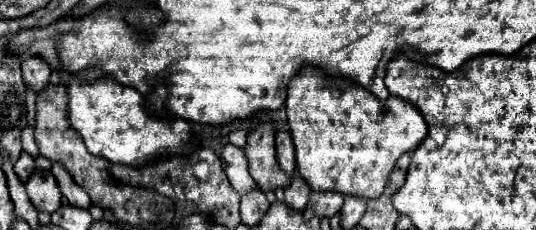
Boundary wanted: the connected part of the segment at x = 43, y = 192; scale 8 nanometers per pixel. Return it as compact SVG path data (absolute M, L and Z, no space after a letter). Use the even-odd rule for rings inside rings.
M34 171L34 175L30 175L26 181L26 191L34 207L40 211L52 213L56 207L60 207L62 193L50 171Z

